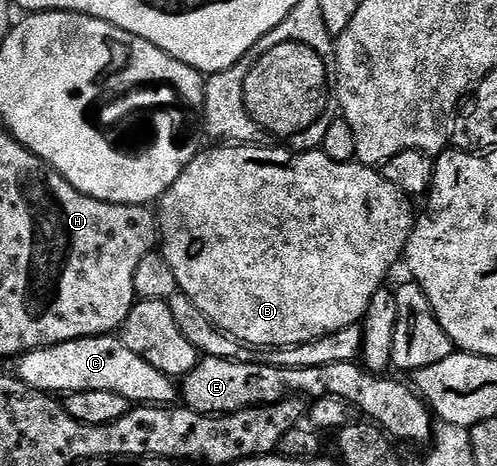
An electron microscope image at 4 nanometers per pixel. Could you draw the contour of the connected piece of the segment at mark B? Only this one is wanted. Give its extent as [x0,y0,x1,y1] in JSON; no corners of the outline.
[157,146,417,348]

